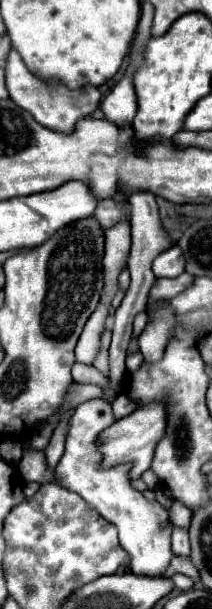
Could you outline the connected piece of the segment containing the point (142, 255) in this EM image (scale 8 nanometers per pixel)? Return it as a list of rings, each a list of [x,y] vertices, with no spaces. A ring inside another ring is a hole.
[[[136,192],[128,198],[130,202],[130,224],[132,224],[132,252],[130,252],[130,258],[128,258],[128,270],[130,270],[130,276],[132,276],[132,282],[130,282],[130,290],[126,292],[120,308],[116,310],[114,314],[114,330],[112,330],[112,344],[110,344],[110,380],[112,380],[112,386],[120,384],[120,380],[124,378],[126,374],[126,348],[128,348],[128,342],[130,342],[130,336],[132,336],[132,322],[134,322],[134,316],[138,312],[144,312],[146,306],[148,306],[148,292],[152,288],[152,284],[156,282],[156,276],[152,274],[152,260],[164,252],[166,248],[170,248],[170,238],[168,234],[164,232],[162,228],[162,222],[160,222],[160,216],[158,216],[158,206],[156,206],[156,196],[150,194],[150,192]]]

